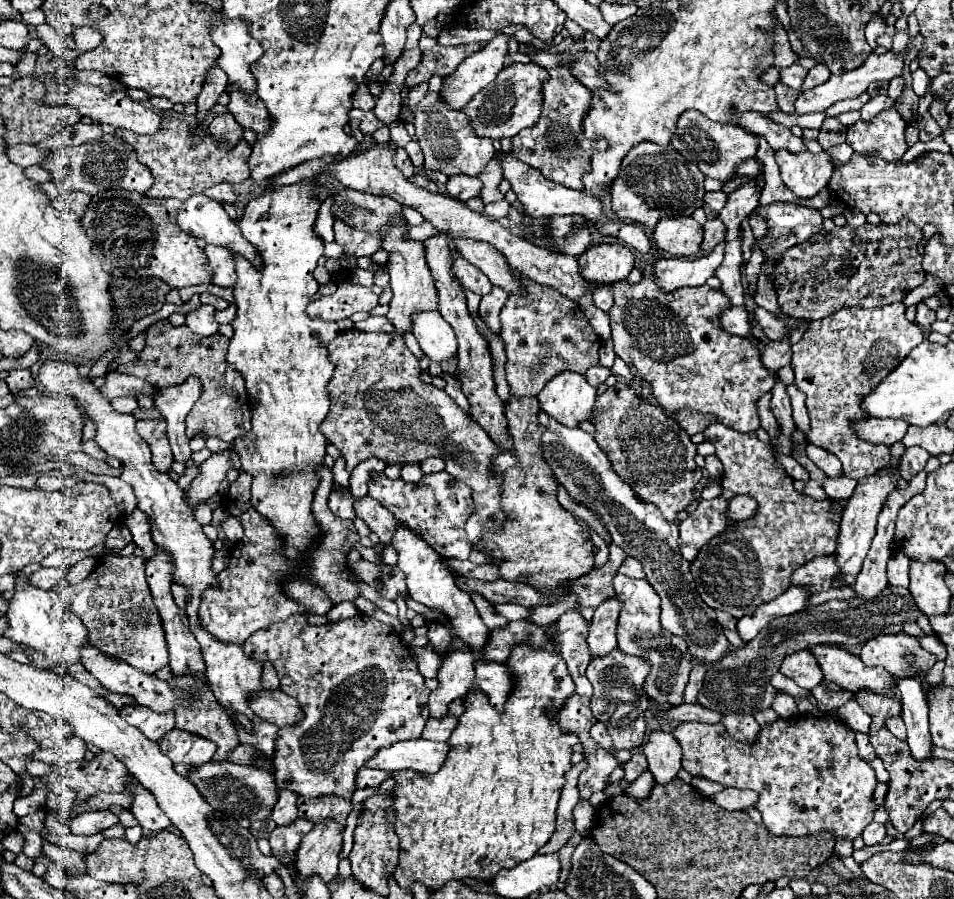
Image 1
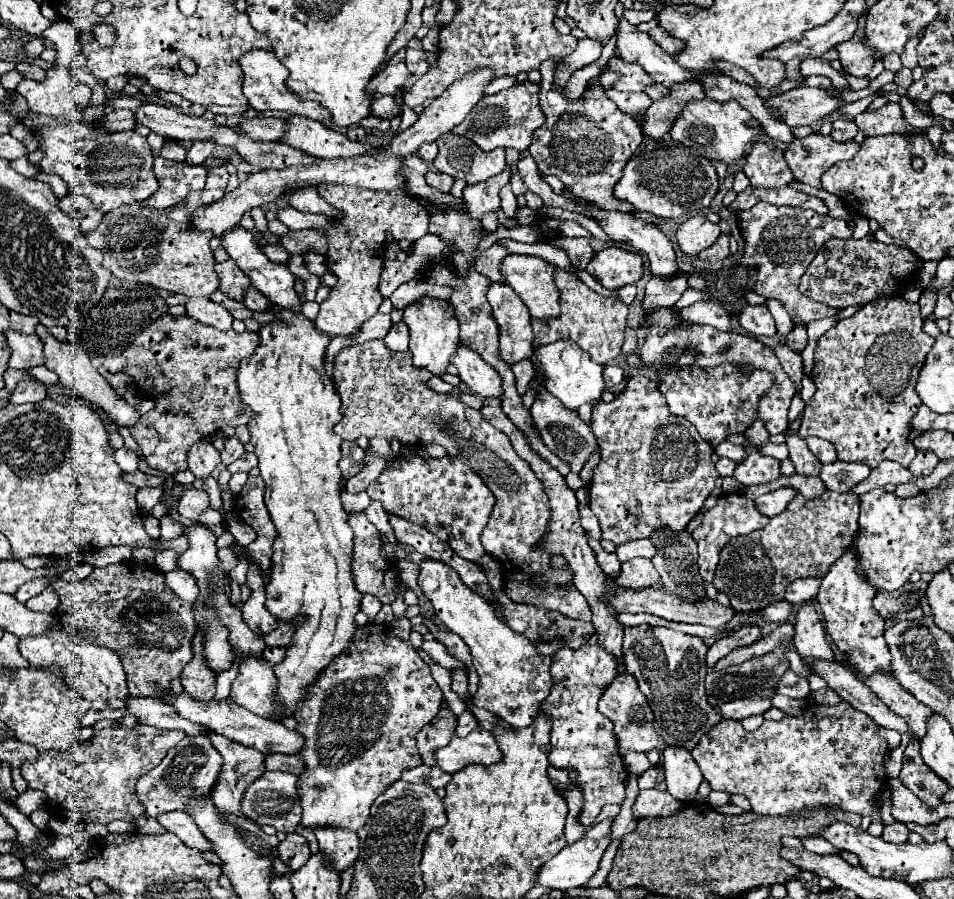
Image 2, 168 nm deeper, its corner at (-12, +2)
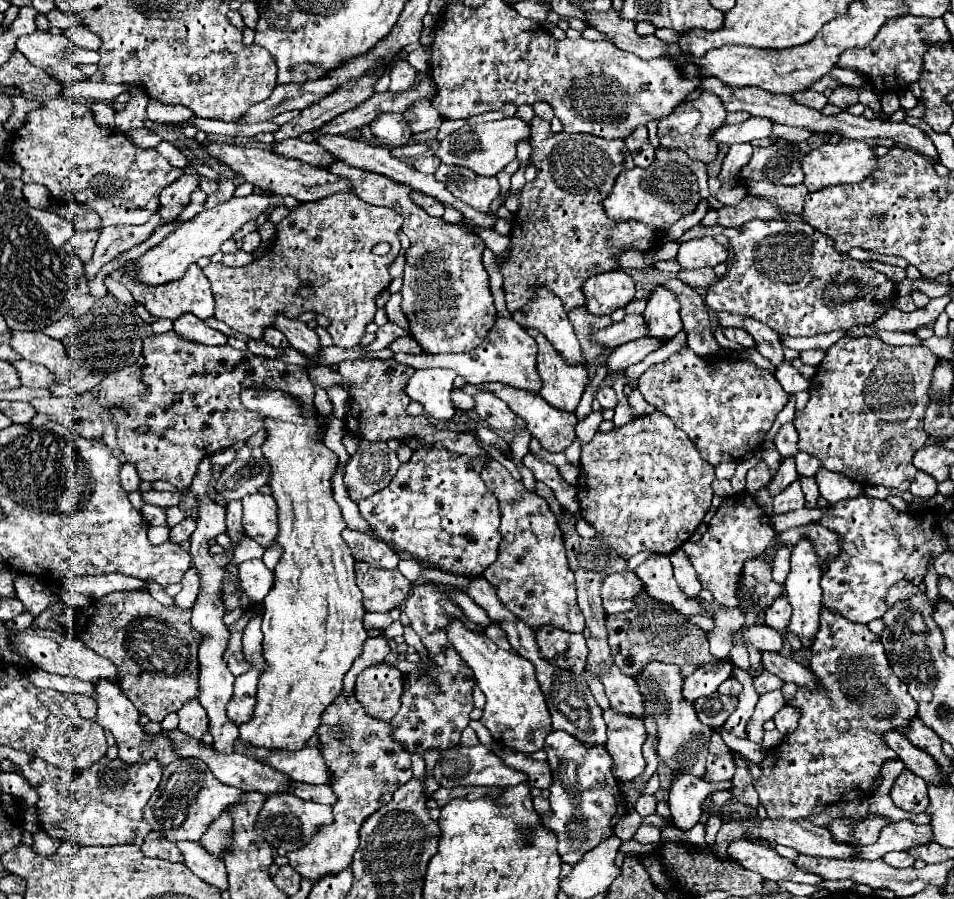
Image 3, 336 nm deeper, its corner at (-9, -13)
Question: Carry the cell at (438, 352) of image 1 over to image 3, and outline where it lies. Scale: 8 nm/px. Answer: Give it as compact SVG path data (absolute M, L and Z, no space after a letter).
M484 391L476 397L476 413L480 419L486 421L488 427L498 431L514 431L516 429L516 415L510 411L510 407L494 397L492 393Z

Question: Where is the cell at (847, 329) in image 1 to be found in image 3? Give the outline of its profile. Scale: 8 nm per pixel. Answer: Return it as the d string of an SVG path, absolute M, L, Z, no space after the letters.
M842 337L834 343L824 361L818 365L814 379L810 381L810 399L800 415L794 417L794 427L800 435L800 451L820 459L822 467L834 473L842 473L856 483L884 485L890 489L906 491L914 481L918 469L912 465L914 451L928 443L922 415L930 403L928 387L938 357L926 347L894 347L872 337Z

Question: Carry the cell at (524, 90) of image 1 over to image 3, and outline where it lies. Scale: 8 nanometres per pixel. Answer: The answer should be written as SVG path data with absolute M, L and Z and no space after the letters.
M508 117L492 123L480 123L476 127L460 127L440 141L438 151L442 163L446 165L460 165L472 169L478 175L496 175L512 159L516 159L516 143L526 135L530 135L530 127L518 117Z

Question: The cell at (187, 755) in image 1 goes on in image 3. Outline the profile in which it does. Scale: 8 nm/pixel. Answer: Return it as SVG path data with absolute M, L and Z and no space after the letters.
M180 759L162 771L162 781L144 809L144 819L166 841L198 841L208 825L226 807L238 803L238 799L242 799L242 791L220 783L206 763L198 759Z

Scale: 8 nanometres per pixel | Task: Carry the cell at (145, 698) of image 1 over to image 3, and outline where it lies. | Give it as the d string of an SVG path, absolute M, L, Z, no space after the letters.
M236 741L236 753L254 755L266 761L276 771L286 773L290 779L310 785L330 785L330 771L318 747L304 747L300 751L266 751L262 747L244 747L244 743Z

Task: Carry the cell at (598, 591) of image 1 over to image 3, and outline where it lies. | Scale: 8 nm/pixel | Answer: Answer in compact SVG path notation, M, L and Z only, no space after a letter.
M754 625L754 627L742 631L740 637L736 637L736 633L734 633L732 639L736 643L748 641L760 651L776 651L778 653L778 651L784 649L784 635L780 631L776 631L776 629L766 627L766 625Z

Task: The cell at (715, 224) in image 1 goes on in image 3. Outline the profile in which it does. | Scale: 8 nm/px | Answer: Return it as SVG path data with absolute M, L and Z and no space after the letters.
M702 267L702 269L692 269L692 271L680 271L676 275L682 283L690 285L692 289L708 289L710 285L716 283L716 275L712 267Z

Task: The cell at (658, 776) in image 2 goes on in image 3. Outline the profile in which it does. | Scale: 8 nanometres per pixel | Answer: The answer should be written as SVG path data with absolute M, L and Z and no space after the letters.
M642 795L642 797L636 801L634 809L638 811L640 817L654 815L654 813L656 813L656 799L654 799L654 795Z

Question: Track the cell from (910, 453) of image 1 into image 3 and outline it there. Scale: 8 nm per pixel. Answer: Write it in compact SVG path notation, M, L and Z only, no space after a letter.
M918 471L916 479L914 479L912 485L910 485L910 493L912 493L914 497L920 497L920 499L930 499L930 497L934 497L934 495L938 493L936 487L938 487L938 481L936 481L934 477Z

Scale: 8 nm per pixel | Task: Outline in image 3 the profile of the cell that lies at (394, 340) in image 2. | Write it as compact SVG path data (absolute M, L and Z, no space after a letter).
M502 317L496 319L496 323L490 329L484 343L478 349L470 351L470 353L462 353L462 355L450 355L450 353L446 353L446 355L396 353L394 359L398 363L406 363L406 365L410 365L414 369L430 369L430 367L452 369L458 375L462 375L468 383L476 383L476 385L478 383L488 383L488 381L500 381L500 383L506 383L510 387L532 391L532 393L538 393L540 387L542 387L540 375L538 375L538 369L536 369L536 341L518 323L514 323L512 319L502 319Z

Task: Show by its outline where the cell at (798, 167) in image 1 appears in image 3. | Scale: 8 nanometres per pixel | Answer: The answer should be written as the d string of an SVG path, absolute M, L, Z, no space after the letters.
M840 141L838 145L824 143L802 159L802 169L806 175L804 185L808 191L818 191L830 185L860 183L860 179L870 177L870 173L878 169L878 155L874 153L874 145L868 141Z

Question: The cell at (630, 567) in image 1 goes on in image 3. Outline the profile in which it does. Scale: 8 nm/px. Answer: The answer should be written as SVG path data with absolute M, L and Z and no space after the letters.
M616 573L606 575L602 583L602 599L634 599L636 593L642 589L642 581L632 573Z

